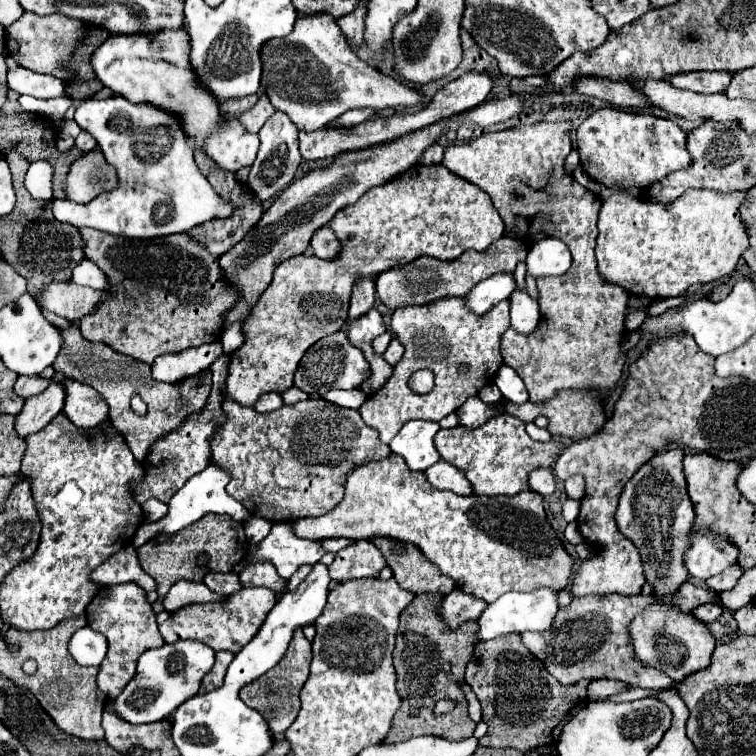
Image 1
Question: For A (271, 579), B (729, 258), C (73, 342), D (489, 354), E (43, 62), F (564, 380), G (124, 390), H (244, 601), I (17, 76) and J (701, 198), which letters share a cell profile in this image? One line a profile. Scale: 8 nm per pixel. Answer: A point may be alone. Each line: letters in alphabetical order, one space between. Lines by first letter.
A
B J
C G
D
E
F
H
I

